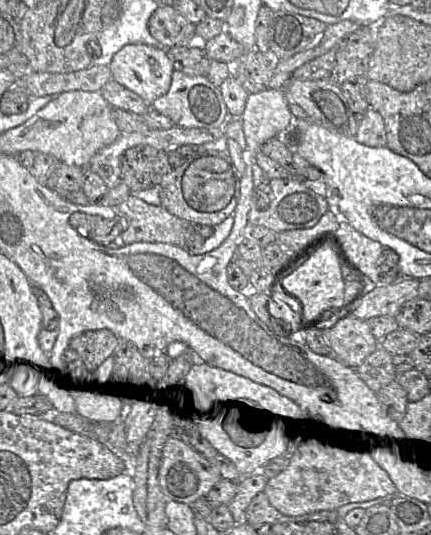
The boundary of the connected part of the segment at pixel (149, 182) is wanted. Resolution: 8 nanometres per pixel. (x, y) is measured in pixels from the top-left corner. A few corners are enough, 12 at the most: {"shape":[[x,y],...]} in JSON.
{"shape":[[137,145],[121,156],[131,193],[158,187],[171,171],[167,151]]}

